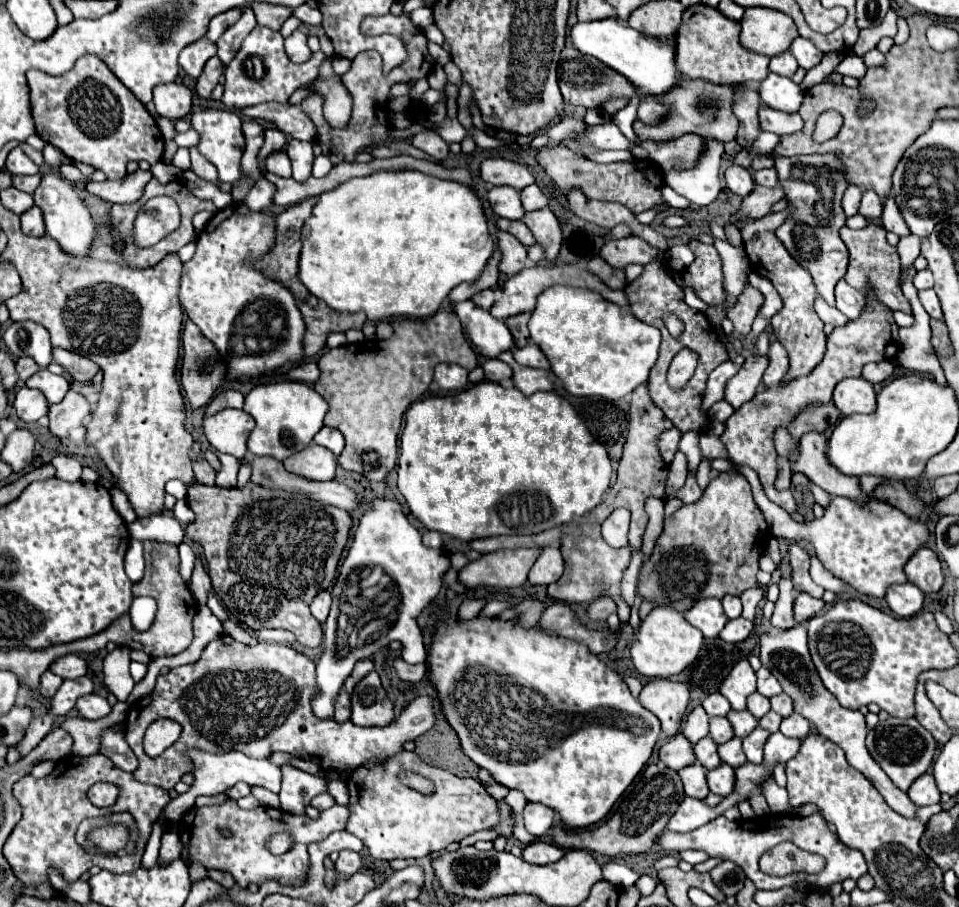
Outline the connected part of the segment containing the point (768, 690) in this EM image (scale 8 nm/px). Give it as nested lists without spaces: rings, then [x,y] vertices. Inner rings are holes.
[[[760,668],[760,670],[756,672],[756,676],[758,676],[758,692],[764,694],[766,698],[772,698],[772,696],[776,696],[776,694],[782,692],[778,680],[770,674],[770,670]]]

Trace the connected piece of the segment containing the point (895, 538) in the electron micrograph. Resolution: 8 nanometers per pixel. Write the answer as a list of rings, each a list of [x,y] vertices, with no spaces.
[[[736,466],[736,470],[748,478],[754,500],[758,508],[762,510],[770,532],[776,538],[784,536],[794,542],[808,540],[814,546],[822,566],[862,594],[882,598],[890,584],[908,582],[904,574],[904,566],[918,548],[926,546],[930,538],[930,530],[924,522],[906,516],[904,512],[900,512],[898,508],[892,508],[886,502],[876,502],[876,500],[864,502],[860,506],[856,500],[836,496],[824,508],[822,518],[814,518],[810,522],[796,522],[792,520],[792,516],[788,516],[784,508],[780,508],[778,504],[766,498],[754,470],[750,470],[748,466]]]

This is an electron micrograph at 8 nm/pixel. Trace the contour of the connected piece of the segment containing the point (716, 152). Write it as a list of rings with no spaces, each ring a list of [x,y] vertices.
[[[716,140],[706,142],[706,154],[694,170],[668,174],[664,182],[680,196],[688,198],[696,206],[708,206],[720,192],[720,156],[724,146]]]

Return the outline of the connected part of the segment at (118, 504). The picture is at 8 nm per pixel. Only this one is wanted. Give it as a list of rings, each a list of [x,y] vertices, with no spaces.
[[[112,488],[112,490],[110,490],[110,496],[112,496],[112,504],[114,504],[116,512],[124,518],[124,522],[126,522],[126,524],[134,522],[134,520],[136,520],[136,514],[134,514],[134,510],[132,510],[126,494],[122,494],[118,488]]]

